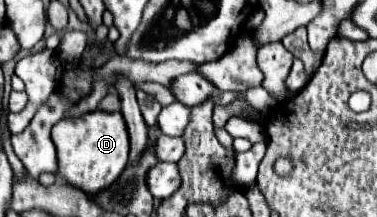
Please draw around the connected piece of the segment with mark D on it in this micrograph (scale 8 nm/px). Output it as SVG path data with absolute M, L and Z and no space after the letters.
M94 110L74 120L60 120L52 128L52 140L58 152L58 176L82 192L100 192L128 162L128 128L120 112Z

